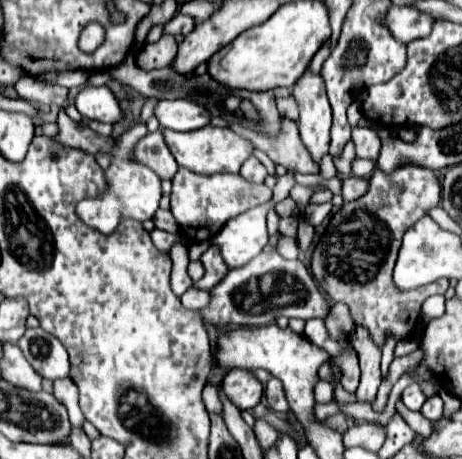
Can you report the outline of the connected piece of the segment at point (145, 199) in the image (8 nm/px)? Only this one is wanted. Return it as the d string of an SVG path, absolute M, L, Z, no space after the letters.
M139 122L137 126L133 126L129 132L125 132L117 142L117 148L113 152L111 158L111 166L109 170L105 170L109 188L107 192L103 192L101 198L93 198L93 200L81 200L77 204L77 214L81 216L81 220L85 224L89 224L91 228L97 228L103 234L109 234L117 228L119 220L129 216L133 220L145 222L151 220L159 208L159 200L161 200L161 180L157 180L157 174L153 174L151 168L145 168L137 162L133 162L129 158L129 152L133 150L133 146L137 144L139 138L143 138L147 134L147 124Z

